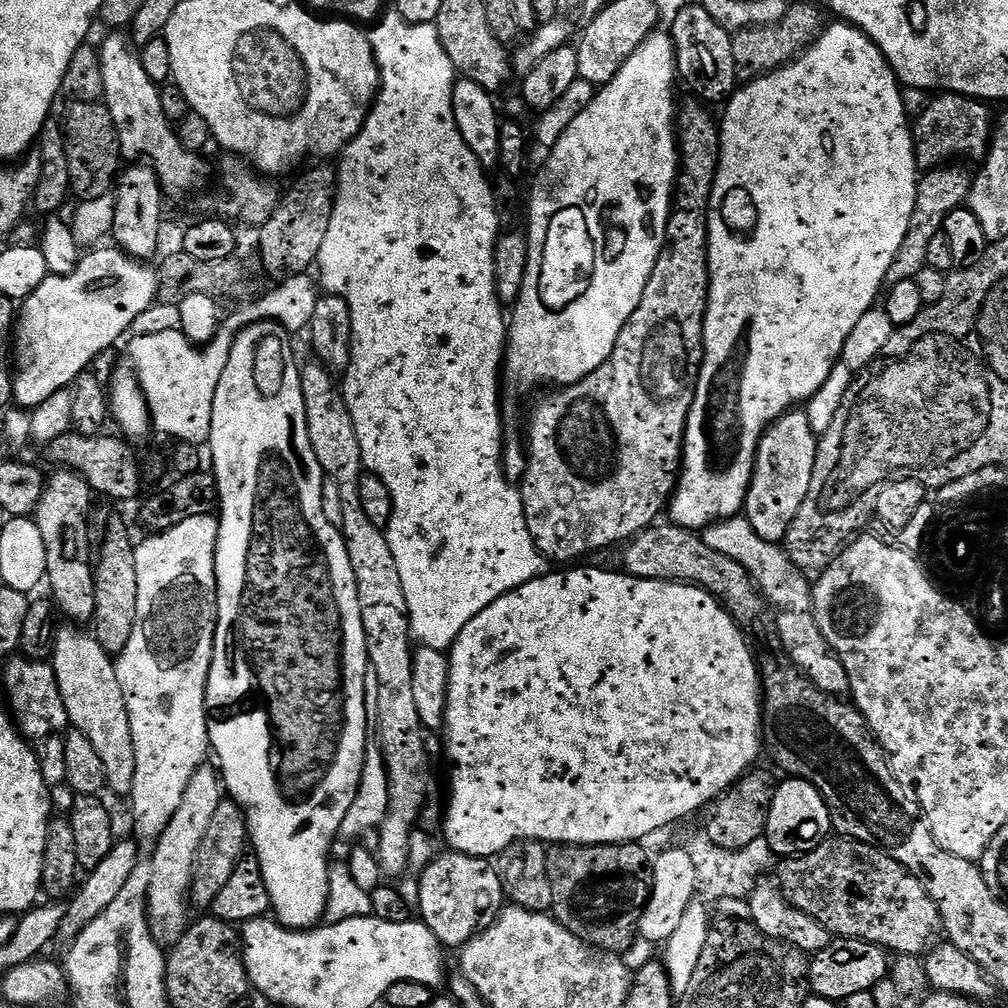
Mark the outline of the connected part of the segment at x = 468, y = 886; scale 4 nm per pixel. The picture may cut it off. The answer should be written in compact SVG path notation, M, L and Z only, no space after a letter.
M459 854L437 855L418 876L419 919L428 927L445 949L459 950L478 932L490 927L500 917L506 907L506 897L502 882L495 867L487 859L478 856L461 856Z

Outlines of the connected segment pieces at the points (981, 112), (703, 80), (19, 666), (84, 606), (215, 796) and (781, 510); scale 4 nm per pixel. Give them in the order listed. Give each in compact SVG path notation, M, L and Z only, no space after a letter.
M945 92L936 94L929 99L928 105L922 110L920 116L915 117L912 129L912 149L916 151L916 167L920 170L931 170L941 166L960 162L965 156L968 160L983 161L988 154L988 146L994 135L994 115L987 103L982 100L974 100L971 96L965 96L958 92Z
M698 2L688 4L672 20L670 27L672 45L676 47L676 71L679 79L688 83L693 97L701 101L727 101L738 87L736 67L734 66L734 50L732 49L733 33L722 30L710 14Z
M12 658L4 665L4 696L8 699L6 705L15 725L20 729L21 736L32 746L33 752L40 757L40 769L44 775L44 781L49 786L63 785L66 781L66 762L64 761L64 737L69 731L70 725L66 706L62 702L62 690L58 690L58 678L54 674L51 663L42 660L30 660L27 658Z
M56 470L45 483L34 513L38 534L46 542L46 584L52 587L51 599L72 622L91 621L96 613L96 577L90 558L88 562L88 507L92 499L92 487L79 472Z
M201 764L194 778L190 778L190 786L186 786L186 794L182 794L182 806L178 806L166 830L154 841L153 848L156 849L150 853L152 877L148 895L148 925L156 943L165 950L175 946L188 930L189 892L192 876L195 874L199 846L222 801L222 777L210 764Z
M804 410L785 412L768 427L756 451L756 469L752 472L743 510L758 538L780 544L790 530L790 522L794 522L798 510L802 510L802 502L806 502L806 494L810 490L817 443L817 433L812 431L808 413Z

